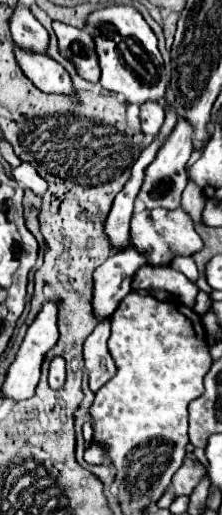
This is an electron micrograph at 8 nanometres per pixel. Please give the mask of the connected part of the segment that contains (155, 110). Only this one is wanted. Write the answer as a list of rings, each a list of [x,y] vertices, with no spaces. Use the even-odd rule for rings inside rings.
[[[145,103],[141,107],[141,129],[145,135],[151,135],[157,139],[161,127],[163,127],[163,121],[165,121],[165,113],[163,113],[161,105]]]

